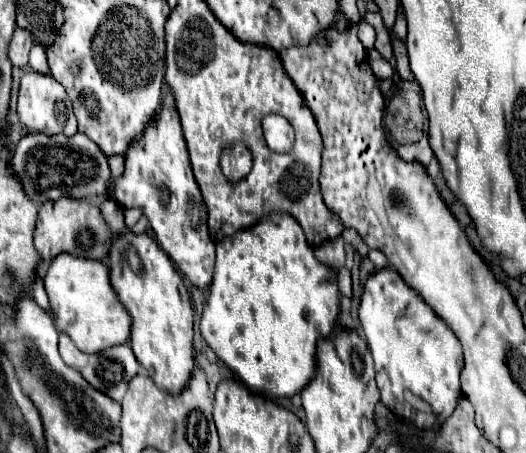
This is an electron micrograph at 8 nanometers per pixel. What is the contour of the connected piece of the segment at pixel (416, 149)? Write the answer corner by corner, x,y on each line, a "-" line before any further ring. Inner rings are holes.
421,136
421,140
417,140
415,144
393,144
393,148
395,148
407,162
429,164
429,160
433,158
433,150
431,150
431,146
429,146
427,136

